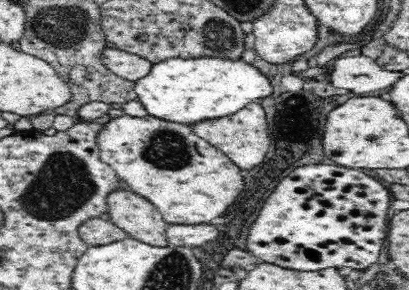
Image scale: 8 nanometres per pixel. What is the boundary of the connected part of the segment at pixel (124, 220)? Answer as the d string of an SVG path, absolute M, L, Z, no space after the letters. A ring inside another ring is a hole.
M116 188L106 196L106 209L115 225L128 236L145 241L149 245L167 246L168 225L157 207L132 190Z

